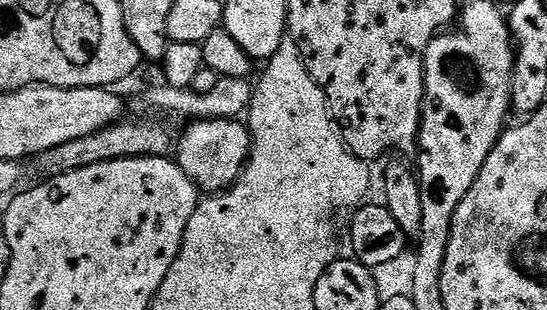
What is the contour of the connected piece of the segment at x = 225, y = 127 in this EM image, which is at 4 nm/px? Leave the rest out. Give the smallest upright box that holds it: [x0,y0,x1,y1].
[177,119,251,195]

